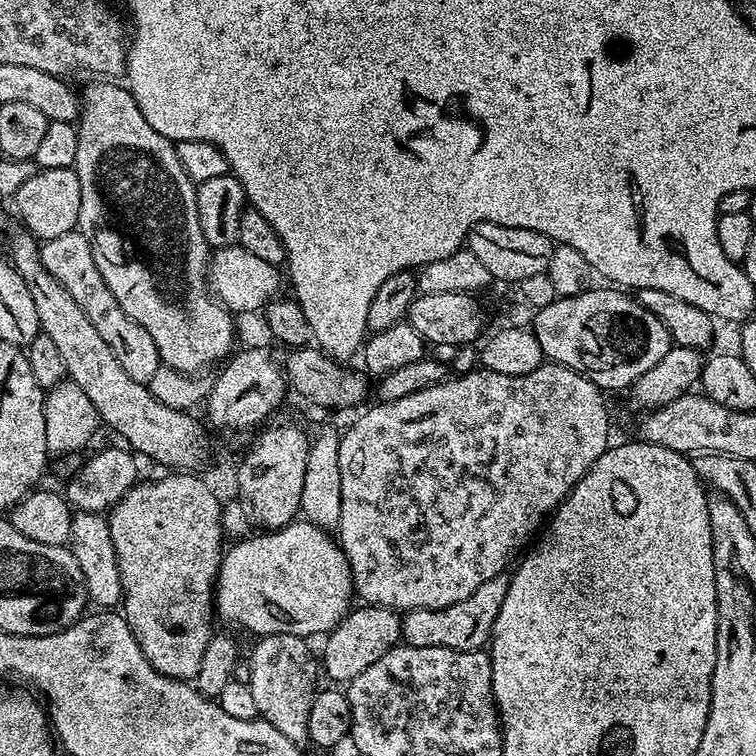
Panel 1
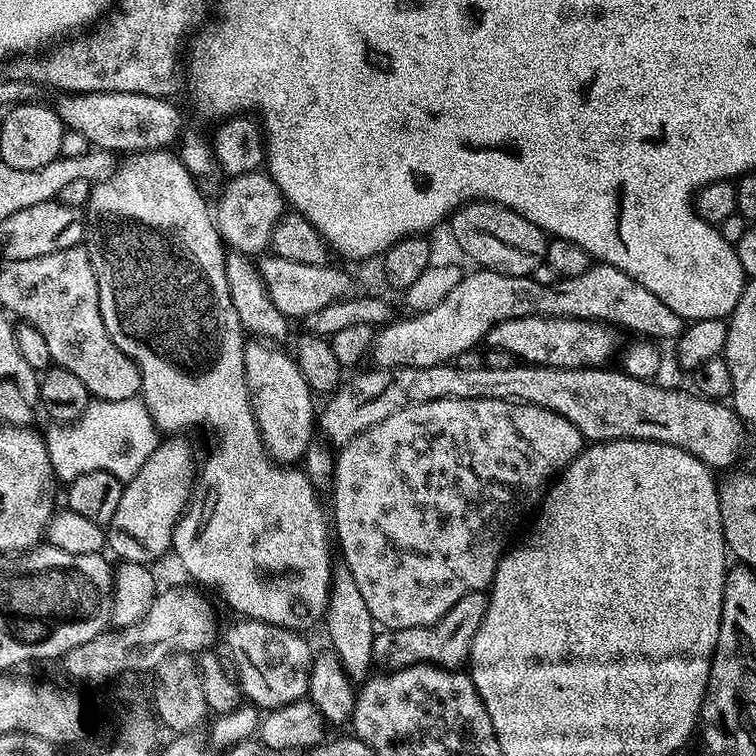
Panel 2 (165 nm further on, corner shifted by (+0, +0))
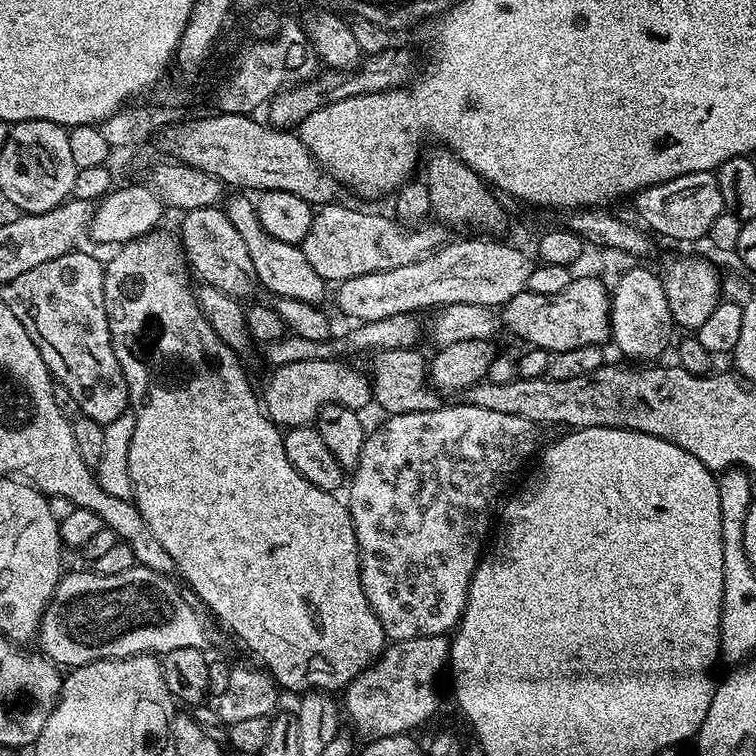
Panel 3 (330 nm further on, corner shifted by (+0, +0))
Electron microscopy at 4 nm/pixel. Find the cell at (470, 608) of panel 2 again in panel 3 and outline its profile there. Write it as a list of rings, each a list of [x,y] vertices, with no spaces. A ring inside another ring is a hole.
[[[447,635],[419,636],[409,640],[397,640],[385,647],[384,653],[368,667],[362,674],[358,674],[350,681],[347,688],[343,689],[342,708],[352,719],[351,731],[357,737],[364,736],[365,741],[386,738],[387,736],[403,736],[415,733],[415,728],[426,723],[436,712],[440,704],[440,692],[436,689],[436,683],[440,675],[445,675],[450,664],[450,640]]]

